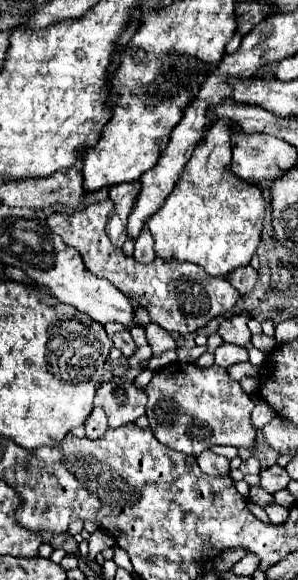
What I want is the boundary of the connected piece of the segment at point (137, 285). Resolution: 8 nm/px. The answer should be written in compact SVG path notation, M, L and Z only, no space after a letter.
M108 198L92 204L92 210L86 206L72 216L60 216L60 220L56 216L48 216L48 226L56 234L60 234L68 246L80 250L86 268L92 274L110 280L120 292L124 292L128 298L136 300L142 308L146 308L154 324L168 332L196 332L198 328L206 326L212 318L224 314L236 304L236 300L240 298L238 290L234 290L230 282L226 282L226 278L210 278L200 266L178 260L168 262L160 256L156 256L150 264L140 264L134 262L134 256L126 256L124 250L116 248L104 232L112 210L114 202Z

